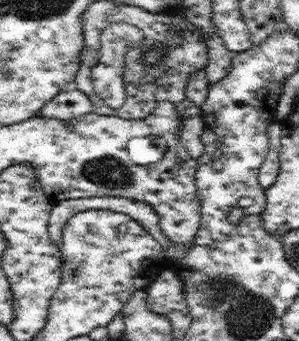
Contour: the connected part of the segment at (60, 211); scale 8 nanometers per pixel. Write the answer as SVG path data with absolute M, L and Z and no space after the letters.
M94 196L94 198L76 198L76 200L62 200L62 202L58 202L58 204L54 204L52 206L52 210L50 210L50 220L48 220L48 234L50 234L50 238L52 238L52 242L54 244L60 244L62 242L62 228L64 228L64 224L68 222L68 218L72 218L74 214L78 214L78 212L84 212L84 210L112 210L112 212L120 212L120 214L128 214L128 216L132 216L132 220L136 220L154 240L158 240L160 242L160 246L164 248L164 254L166 254L166 258L168 260L172 260L176 266L178 266L178 262L188 254L188 250L192 248L190 244L178 244L178 246L174 246L174 242L170 242L164 234L162 234L162 230L160 230L160 224L158 224L158 214L154 214L154 208L150 206L150 204L146 204L146 202L138 202L138 200L130 200L130 198L122 198L122 196Z

